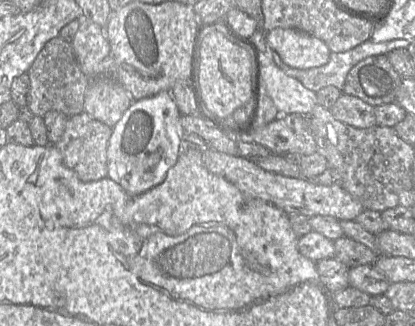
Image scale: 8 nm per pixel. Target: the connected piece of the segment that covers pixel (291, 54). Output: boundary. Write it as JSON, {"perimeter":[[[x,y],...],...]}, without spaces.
{"perimeter":[[[273,28],[266,32],[266,41],[285,64],[298,69],[322,66],[331,53],[321,39],[293,28]]]}

